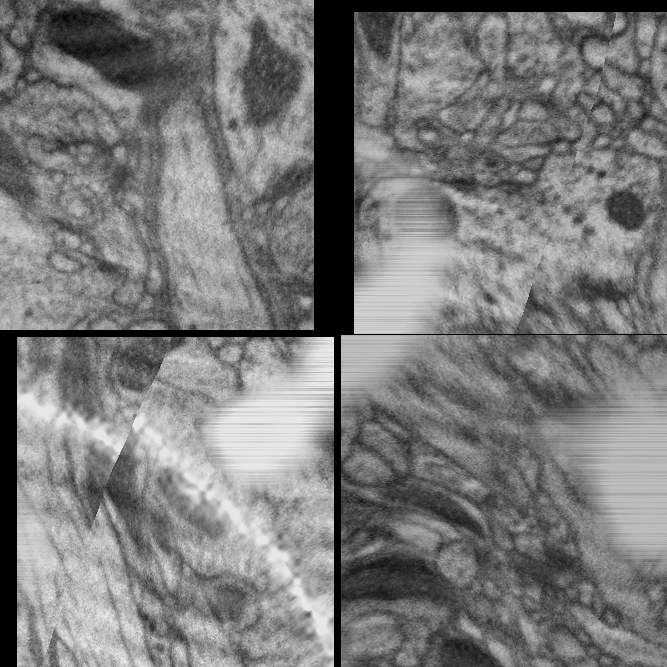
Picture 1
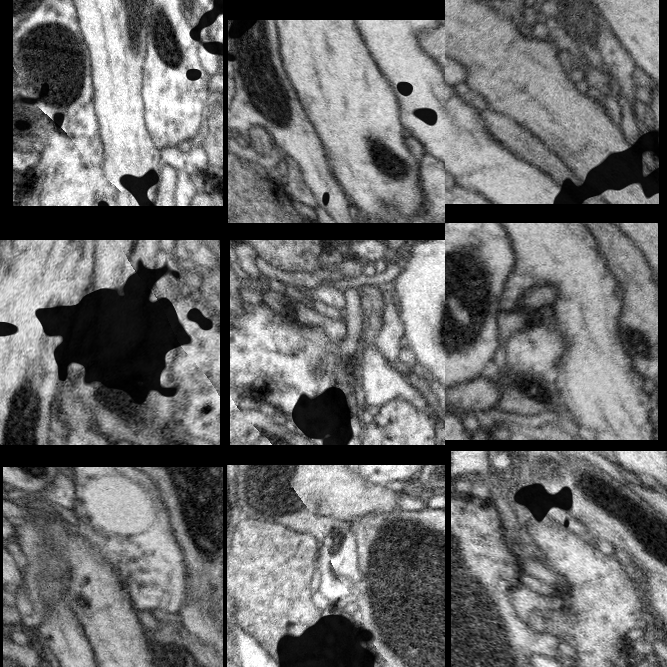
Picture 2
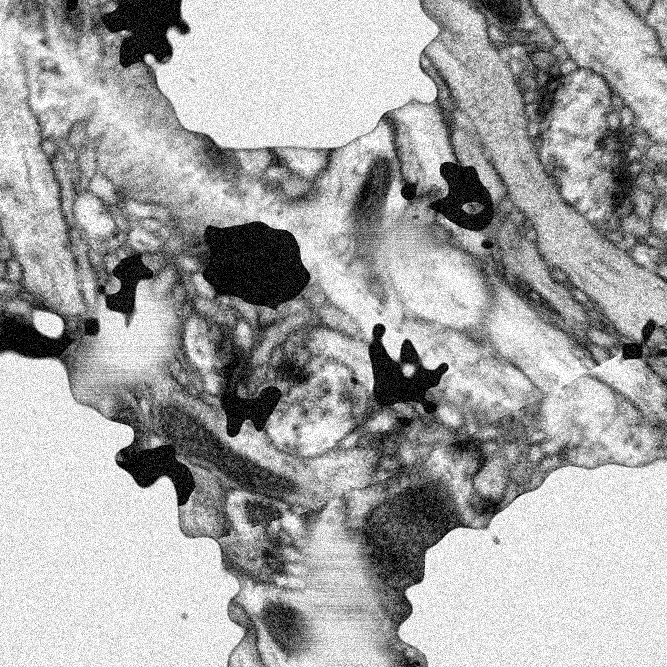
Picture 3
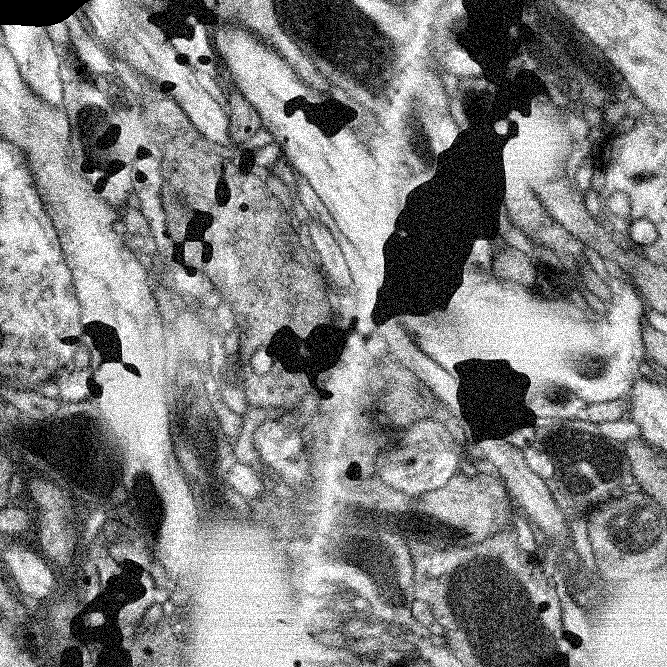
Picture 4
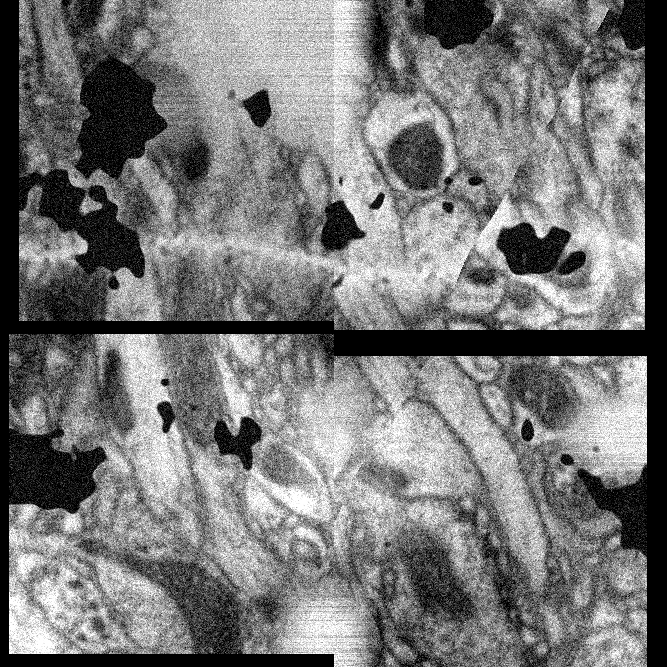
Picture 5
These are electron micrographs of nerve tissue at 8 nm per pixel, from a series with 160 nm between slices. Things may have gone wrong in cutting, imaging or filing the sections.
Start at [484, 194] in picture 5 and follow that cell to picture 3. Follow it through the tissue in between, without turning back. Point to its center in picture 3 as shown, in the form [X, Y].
[423, 211]

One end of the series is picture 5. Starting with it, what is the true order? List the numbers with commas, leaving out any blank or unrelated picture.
5, 4, 3, 2, 1

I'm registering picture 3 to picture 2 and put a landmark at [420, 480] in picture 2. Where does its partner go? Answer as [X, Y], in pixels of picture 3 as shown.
[365, 432]

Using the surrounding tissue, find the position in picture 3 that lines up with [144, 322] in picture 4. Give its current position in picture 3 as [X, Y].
[56, 230]

